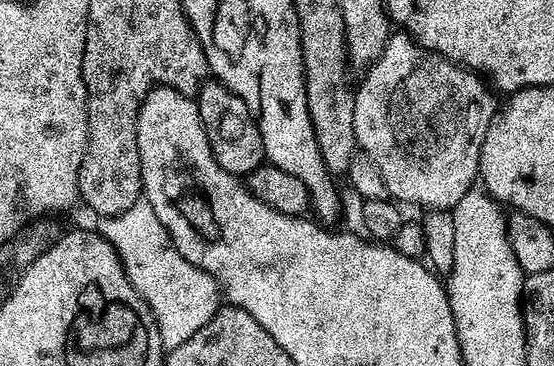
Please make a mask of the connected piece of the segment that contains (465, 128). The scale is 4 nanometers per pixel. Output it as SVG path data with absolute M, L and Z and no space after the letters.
M407 33L389 34L388 44L382 49L382 53L371 67L363 72L364 80L360 87L355 88L354 94L354 133L356 134L356 146L363 154L368 155L382 173L382 181L386 181L386 189L393 200L401 199L404 203L413 203L416 207L424 207L428 211L446 211L458 205L462 197L477 182L480 173L480 154L482 153L482 141L486 137L486 129L490 129L492 118L496 116L498 110L498 99L490 90L489 84L477 72L469 71L468 68L460 66L459 63L452 62L451 59L444 58L443 55L425 51L411 35Z

